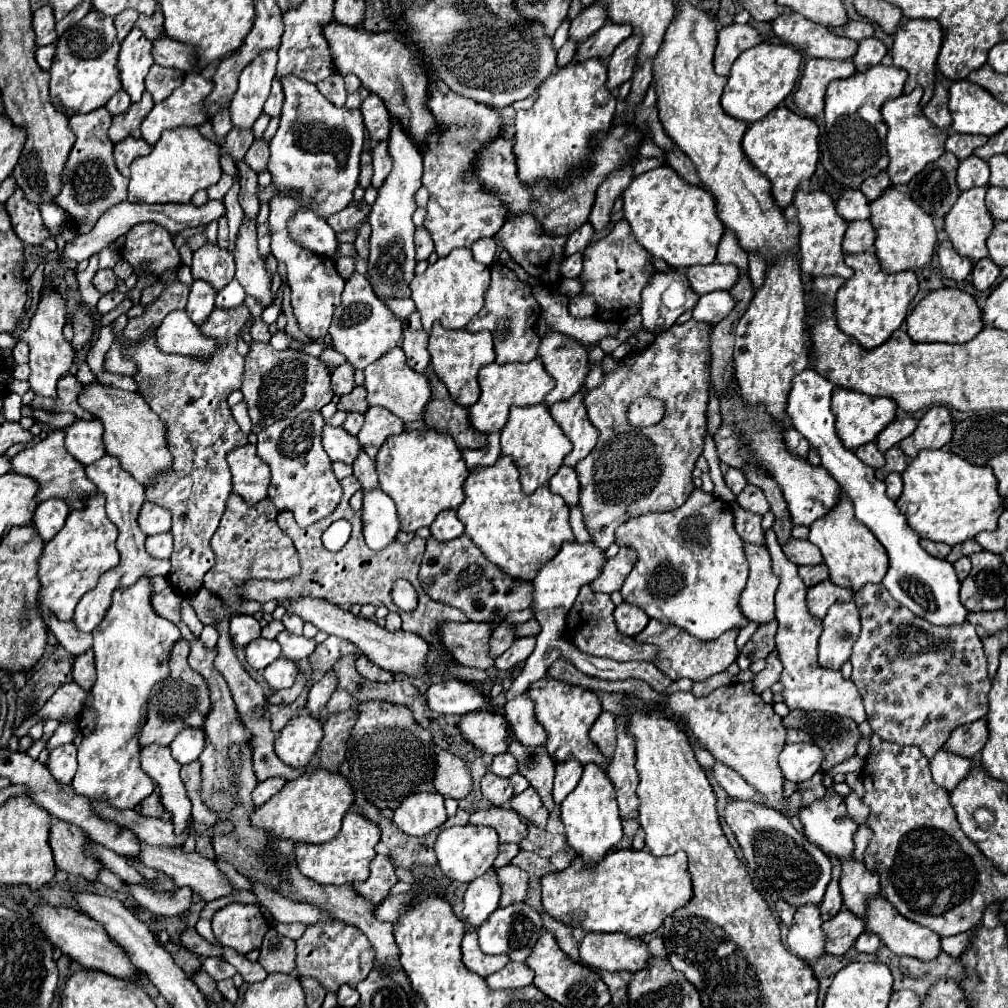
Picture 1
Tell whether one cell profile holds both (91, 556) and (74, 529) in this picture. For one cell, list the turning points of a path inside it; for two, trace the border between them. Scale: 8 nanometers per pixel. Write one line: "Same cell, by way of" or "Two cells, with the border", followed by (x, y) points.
Same cell, by way of (87, 553)

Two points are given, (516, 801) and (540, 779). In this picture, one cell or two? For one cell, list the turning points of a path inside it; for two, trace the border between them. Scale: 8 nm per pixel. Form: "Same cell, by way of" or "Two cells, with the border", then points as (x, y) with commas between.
Two cells, with the border (530, 785), (539, 793), (539, 796), (541, 797), (543, 804), (547, 807), (547, 810), (550, 810), (550, 815)

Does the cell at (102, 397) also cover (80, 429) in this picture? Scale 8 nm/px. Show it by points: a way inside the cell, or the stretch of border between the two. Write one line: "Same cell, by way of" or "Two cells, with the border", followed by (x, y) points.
Two cells, with the border (93, 419), (100, 420), (103, 423), (104, 430), (102, 439), (106, 453)

